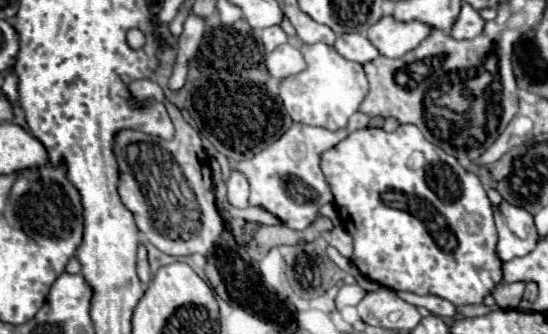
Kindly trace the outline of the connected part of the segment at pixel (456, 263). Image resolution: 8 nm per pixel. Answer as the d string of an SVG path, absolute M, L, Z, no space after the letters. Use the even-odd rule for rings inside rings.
M402 125L398 127L398 131L394 133L384 133L382 129L362 129L358 133L352 133L350 137L346 137L344 141L340 141L334 149L328 149L326 153L322 153L322 171L328 179L328 183L332 185L332 193L334 193L334 201L336 201L336 207L338 207L338 213L342 217L342 223L346 227L346 231L352 235L354 239L354 257L352 257L352 263L372 281L392 289L392 291L410 291L410 293L416 293L416 295L436 295L436 297L442 297L442 299L448 299L450 303L454 303L456 307L462 307L462 305L478 305L484 301L486 295L490 295L494 291L496 285L502 283L502 261L496 253L496 243L498 243L498 233L496 233L496 225L494 225L494 209L492 209L492 203L480 183L480 179L466 171L464 167L460 167L460 163L444 153L442 149L438 149L436 145L432 145L430 141L424 139L424 135L420 133L418 127L414 125ZM416 153L422 153L424 157L424 163L422 167L414 167L412 159Z

